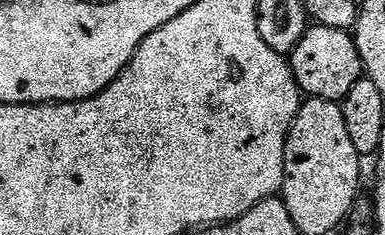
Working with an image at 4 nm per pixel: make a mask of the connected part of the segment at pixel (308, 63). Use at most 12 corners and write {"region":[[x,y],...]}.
{"region":[[313,25],[287,59],[298,87],[340,101],[363,77],[350,32]]}

